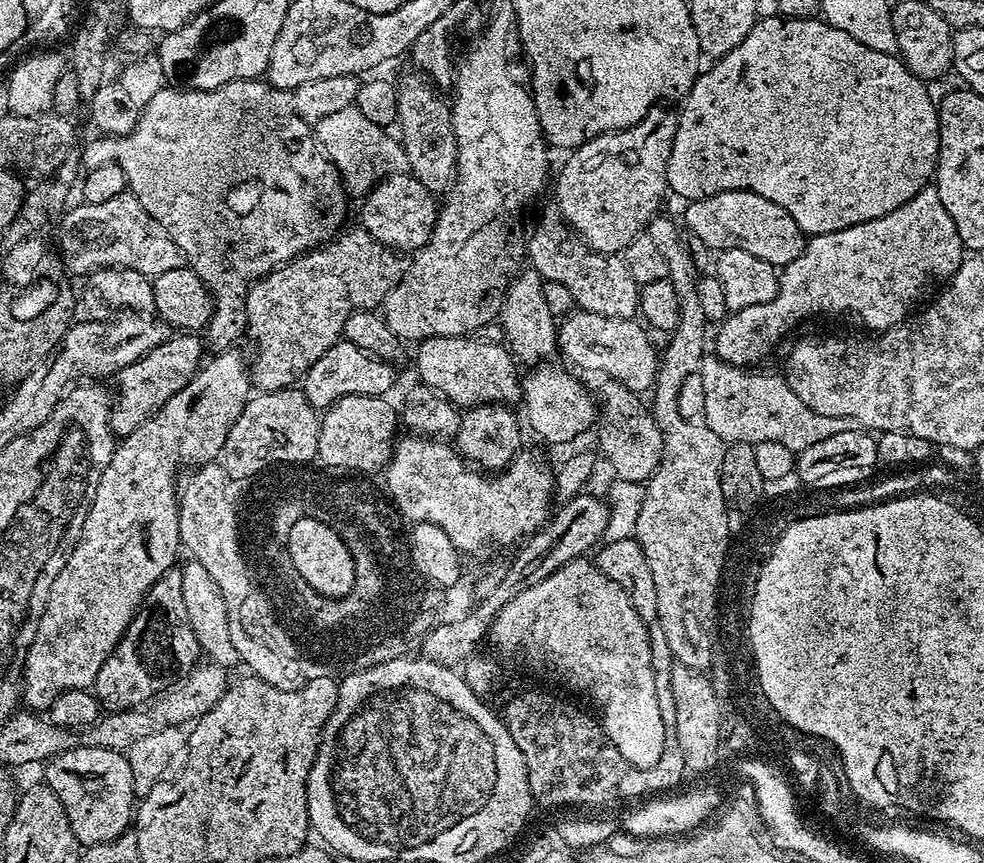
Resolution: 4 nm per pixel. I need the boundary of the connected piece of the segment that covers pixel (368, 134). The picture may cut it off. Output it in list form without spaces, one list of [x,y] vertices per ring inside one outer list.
[[[354,106],[322,118],[314,124],[314,131],[316,141],[339,170],[345,189],[353,197],[363,198],[379,180],[408,171],[403,143],[389,129],[370,122],[370,118],[366,118],[366,114]]]

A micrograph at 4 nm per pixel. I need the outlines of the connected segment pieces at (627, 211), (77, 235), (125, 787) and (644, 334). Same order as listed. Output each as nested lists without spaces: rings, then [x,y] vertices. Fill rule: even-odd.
[[[657,106],[651,108],[645,116],[637,122],[634,126],[623,128],[617,132],[607,132],[601,136],[597,136],[593,140],[587,140],[585,144],[581,144],[579,148],[571,153],[572,156],[560,168],[560,173],[555,173],[554,188],[556,184],[556,204],[554,204],[555,211],[559,212],[561,220],[588,245],[594,252],[606,252],[609,254],[623,253],[626,246],[630,246],[630,242],[634,242],[634,238],[638,238],[647,229],[648,223],[655,218],[661,211],[660,203],[664,200],[664,192],[669,191],[668,179],[666,178],[666,166],[670,162],[670,150],[674,146],[674,134],[678,130],[679,115],[675,111],[671,112],[671,107]]]
[[[131,191],[118,194],[117,197],[107,199],[106,202],[92,205],[85,202],[78,203],[76,209],[65,211],[60,224],[60,252],[64,255],[64,264],[79,278],[87,277],[89,272],[96,272],[99,268],[129,268],[138,274],[155,278],[158,274],[166,274],[166,270],[178,270],[185,267],[186,261],[180,247],[173,242],[170,234],[159,222],[138,202],[138,198]]]
[[[75,748],[52,757],[47,761],[45,768],[48,769],[45,770],[43,779],[48,788],[54,790],[54,794],[58,794],[58,798],[66,810],[70,830],[74,830],[74,838],[81,846],[110,842],[121,836],[123,832],[129,831],[134,820],[134,805],[137,803],[138,797],[132,785],[130,762],[125,753],[101,748]]]
[[[574,310],[559,321],[556,343],[559,355],[565,356],[580,370],[604,371],[610,378],[633,394],[648,394],[656,383],[656,371],[660,368],[658,348],[652,345],[649,329],[639,319],[602,318],[602,314],[590,314]]]

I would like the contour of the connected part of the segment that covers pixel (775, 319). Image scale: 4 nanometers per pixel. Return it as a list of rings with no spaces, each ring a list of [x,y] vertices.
[[[926,186],[917,196],[898,206],[898,210],[890,210],[882,218],[811,237],[802,254],[779,269],[780,285],[775,298],[765,304],[733,312],[719,321],[715,355],[736,368],[751,369],[775,350],[776,343],[799,320],[808,320],[811,316],[845,316],[848,320],[865,324],[869,333],[887,332],[889,328],[904,323],[909,313],[921,303],[920,295],[931,284],[939,285],[952,277],[965,258],[964,243],[962,238],[958,238],[954,222],[950,222],[950,214],[946,214],[946,206],[942,206],[942,198],[938,198],[938,190],[935,186]]]

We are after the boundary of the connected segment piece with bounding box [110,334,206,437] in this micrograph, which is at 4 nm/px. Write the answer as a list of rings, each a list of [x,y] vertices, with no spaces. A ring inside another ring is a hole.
[[[172,334],[166,342],[162,342],[162,346],[154,346],[154,350],[147,352],[141,360],[115,373],[114,381],[120,387],[120,393],[117,396],[115,393],[114,407],[110,412],[113,433],[121,437],[130,435],[163,404],[170,402],[178,390],[185,388],[196,377],[205,359],[204,352],[206,353],[206,344],[199,335]]]

